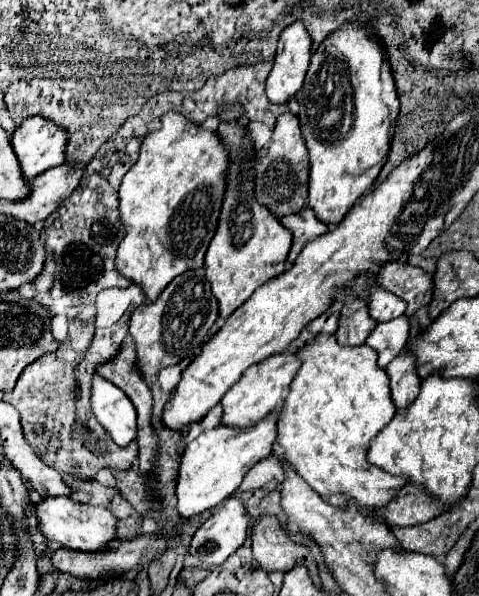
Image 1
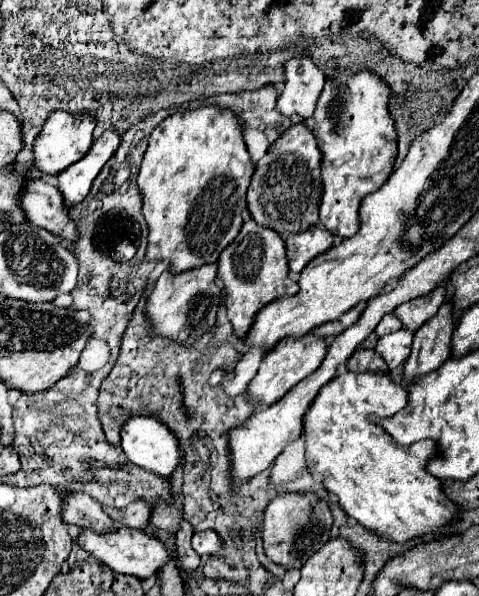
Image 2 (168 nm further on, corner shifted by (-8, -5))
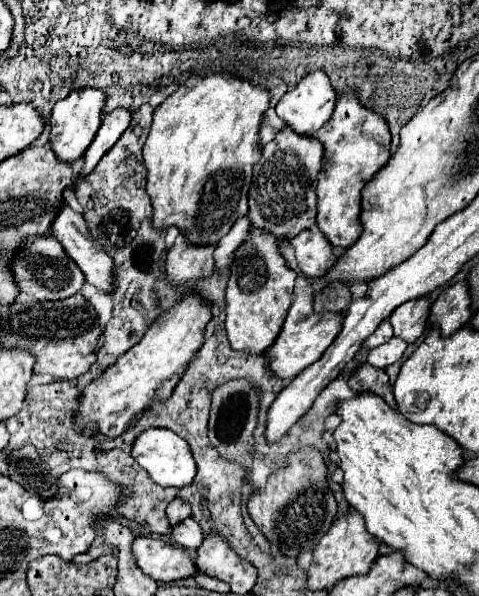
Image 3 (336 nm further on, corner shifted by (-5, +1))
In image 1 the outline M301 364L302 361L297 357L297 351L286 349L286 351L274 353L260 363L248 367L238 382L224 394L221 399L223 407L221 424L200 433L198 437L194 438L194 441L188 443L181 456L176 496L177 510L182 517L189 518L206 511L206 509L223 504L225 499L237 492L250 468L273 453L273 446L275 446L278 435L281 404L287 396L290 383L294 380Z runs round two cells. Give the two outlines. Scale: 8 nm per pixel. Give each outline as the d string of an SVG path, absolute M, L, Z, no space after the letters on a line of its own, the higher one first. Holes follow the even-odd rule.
M286 349L248 367L238 382L221 399L223 407L221 424L245 429L263 419L277 406L281 406L301 364L297 351Z
M277 406L271 413L265 415L263 419L249 425L245 429L220 424L200 433L198 437L194 438L194 441L188 443L186 450L181 456L176 487L177 510L182 517L189 518L192 515L198 515L206 511L206 509L221 505L225 499L237 492L250 468L273 453L273 446L275 446L278 435L280 412L281 406Z

